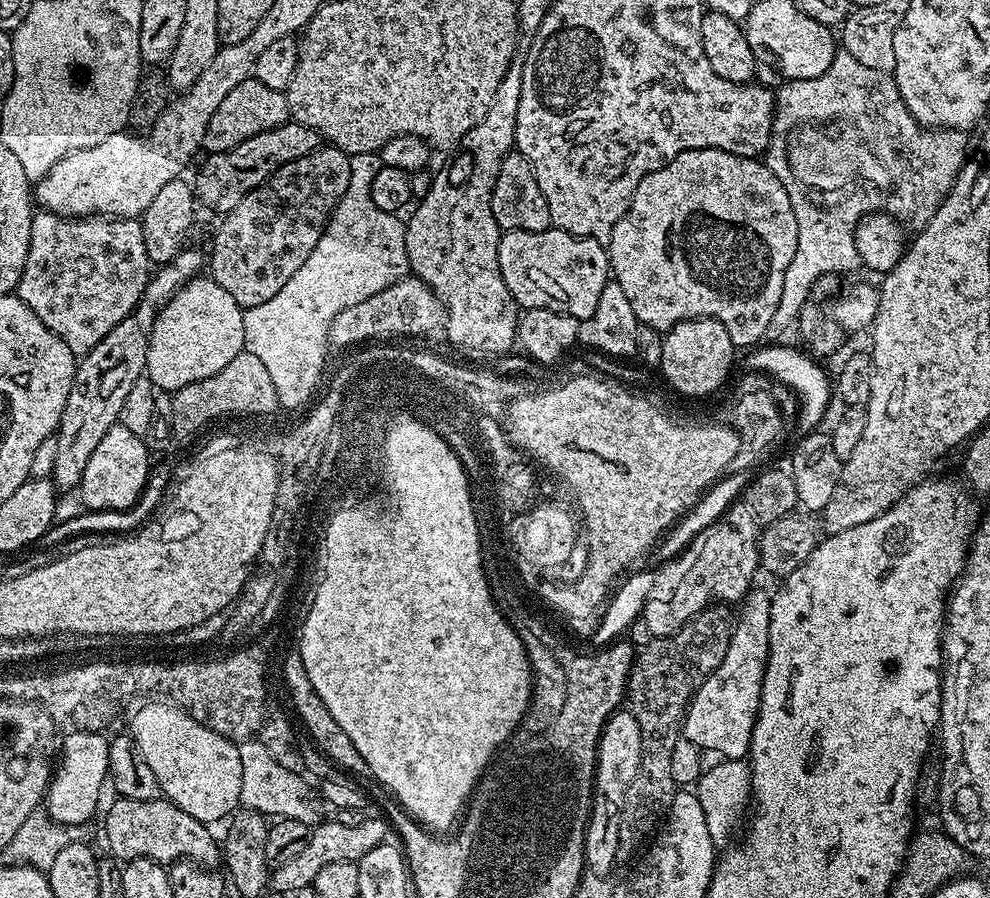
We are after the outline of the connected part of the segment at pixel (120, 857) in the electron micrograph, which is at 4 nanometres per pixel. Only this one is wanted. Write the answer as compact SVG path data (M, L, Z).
M123 798L113 799L113 804L109 806L108 813L104 816L104 836L108 839L108 848L117 861L127 862L146 858L156 860L159 864L171 866L178 860L190 860L194 864L199 864L201 868L215 869L222 860L222 848L212 837L213 829L207 824L198 822L198 818L190 818L186 810L179 808L167 798L157 798L154 800L126 800Z

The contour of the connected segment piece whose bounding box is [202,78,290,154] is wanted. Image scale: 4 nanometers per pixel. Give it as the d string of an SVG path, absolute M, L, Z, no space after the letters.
M255 78L243 80L238 82L238 86L234 86L234 90L230 90L230 94L226 94L218 110L210 114L210 126L206 126L203 151L208 154L225 152L241 144L243 140L254 138L254 134L274 130L289 123L289 120L288 98L284 92L270 90L270 86Z

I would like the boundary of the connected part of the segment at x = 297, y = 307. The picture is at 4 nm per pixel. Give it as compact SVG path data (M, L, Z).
M379 152L350 155L350 186L346 186L346 194L342 194L342 198L336 203L336 209L328 218L322 238L318 238L318 246L310 250L310 258L306 258L302 266L298 266L298 271L290 277L290 282L286 282L286 286L282 286L282 290L278 290L278 294L274 294L270 302L244 309L244 347L247 352L254 354L254 358L265 364L266 371L274 382L281 409L300 408L308 399L307 404L317 395L316 383L324 368L324 355L330 349L328 335L334 318L338 318L342 310L358 306L358 302L366 302L366 298L374 298L374 294L386 290L386 286L409 275L405 221L395 212L378 210L378 206L374 206L374 198L370 198L370 182L374 182L374 174L378 174L381 167Z

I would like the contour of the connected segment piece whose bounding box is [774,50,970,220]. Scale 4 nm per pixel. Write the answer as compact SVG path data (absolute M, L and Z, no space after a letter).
M843 50L837 51L830 68L824 74L809 80L789 80L784 86L785 88L781 92L775 93L775 135L780 137L786 135L788 131L791 133L797 127L797 125L795 126L796 122L812 126L816 124L815 120L840 120L843 116L848 120L854 119L855 116L865 116L866 119L873 120L880 127L881 134L896 143L897 150L904 155L904 160L908 163L908 173L902 180L902 187L908 192L915 192L916 196L920 196L920 204L904 204L904 208L908 208L908 212L916 212L916 220L928 220L936 213L936 207L948 197L948 192L954 186L964 161L970 155L970 140L968 144L967 138L964 137L967 135L961 129L925 128L920 125L912 117L910 110L906 110L906 102L902 102L902 94L898 94L896 77L893 73L873 70L871 66L856 61L851 54Z

